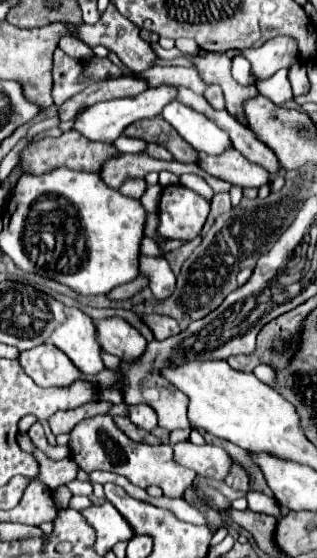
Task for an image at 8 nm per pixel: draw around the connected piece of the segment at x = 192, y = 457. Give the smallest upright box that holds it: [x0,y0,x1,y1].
[173,440,231,480]

